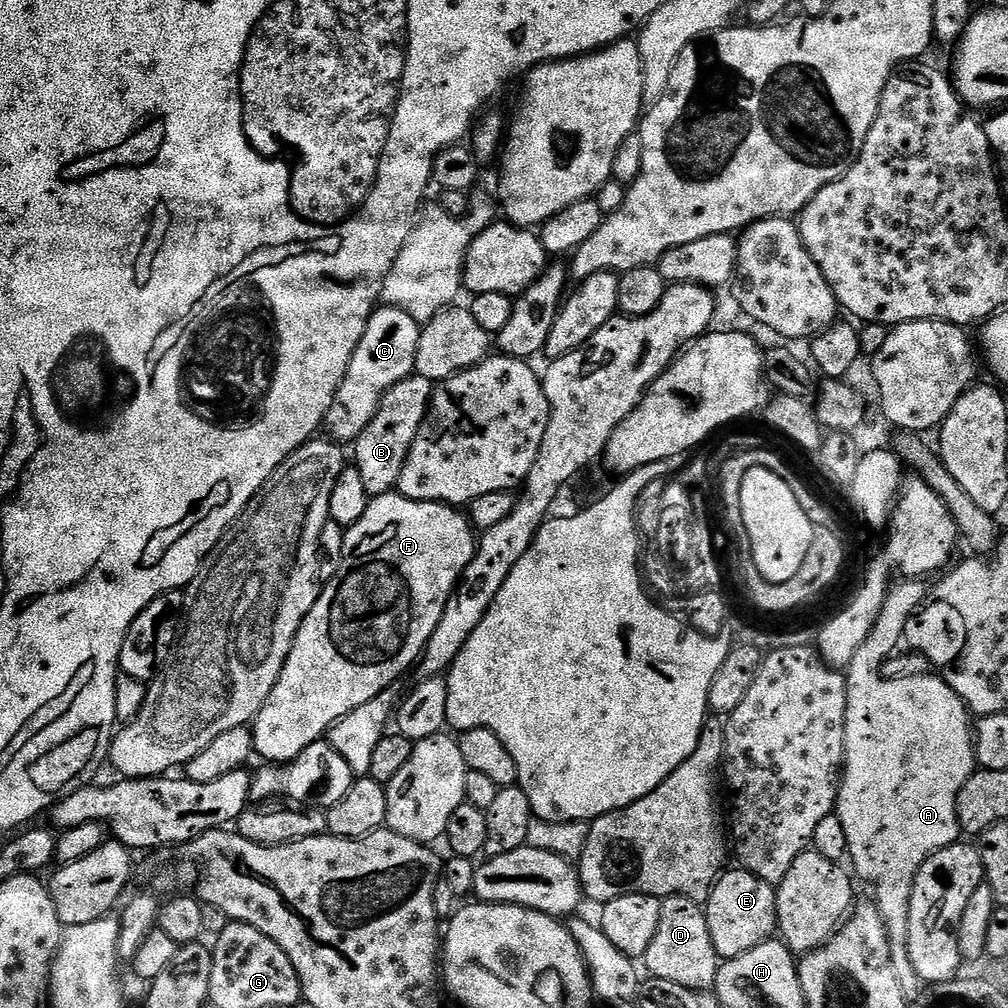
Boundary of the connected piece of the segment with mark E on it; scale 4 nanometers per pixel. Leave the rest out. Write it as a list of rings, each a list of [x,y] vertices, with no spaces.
[[[728,870],[721,875],[706,901],[710,938],[714,938],[714,950],[721,961],[733,960],[746,954],[746,950],[754,950],[754,946],[773,939],[778,928],[776,888],[754,874],[735,871]]]

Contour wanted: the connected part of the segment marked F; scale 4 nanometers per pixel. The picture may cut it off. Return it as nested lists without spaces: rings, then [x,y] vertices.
[[[396,490],[369,499],[366,514],[362,514],[362,518],[358,518],[358,522],[350,525],[344,533],[345,553],[351,554],[351,552],[360,551],[364,556],[356,556],[349,564],[342,565],[333,574],[332,581],[321,587],[320,597],[314,602],[310,614],[306,614],[306,618],[294,638],[294,646],[282,666],[282,674],[278,678],[274,690],[270,690],[270,698],[266,698],[262,710],[250,725],[252,746],[257,757],[261,756],[264,762],[272,766],[289,764],[294,758],[298,758],[298,754],[302,754],[302,750],[306,750],[306,746],[323,741],[328,729],[333,728],[346,714],[350,714],[350,710],[358,710],[358,706],[370,702],[370,698],[374,698],[386,691],[387,688],[393,687],[397,683],[396,679],[411,664],[413,667],[419,661],[424,654],[424,648],[427,646],[429,638],[434,634],[434,630],[446,610],[446,602],[451,598],[453,590],[460,582],[461,574],[466,570],[466,566],[470,566],[470,562],[476,553],[477,533],[474,531],[469,517],[465,513],[463,516],[460,512],[463,511],[447,504],[437,504],[435,500],[411,500],[401,496],[399,491]]]

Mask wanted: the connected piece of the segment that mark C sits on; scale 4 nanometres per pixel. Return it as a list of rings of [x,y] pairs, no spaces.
[[[380,306],[373,311],[366,334],[362,334],[362,342],[358,342],[358,350],[354,350],[354,358],[350,358],[348,372],[336,392],[336,402],[328,411],[326,432],[328,428],[327,435],[333,441],[344,446],[356,441],[362,430],[370,426],[386,393],[415,373],[421,327],[406,310]]]

